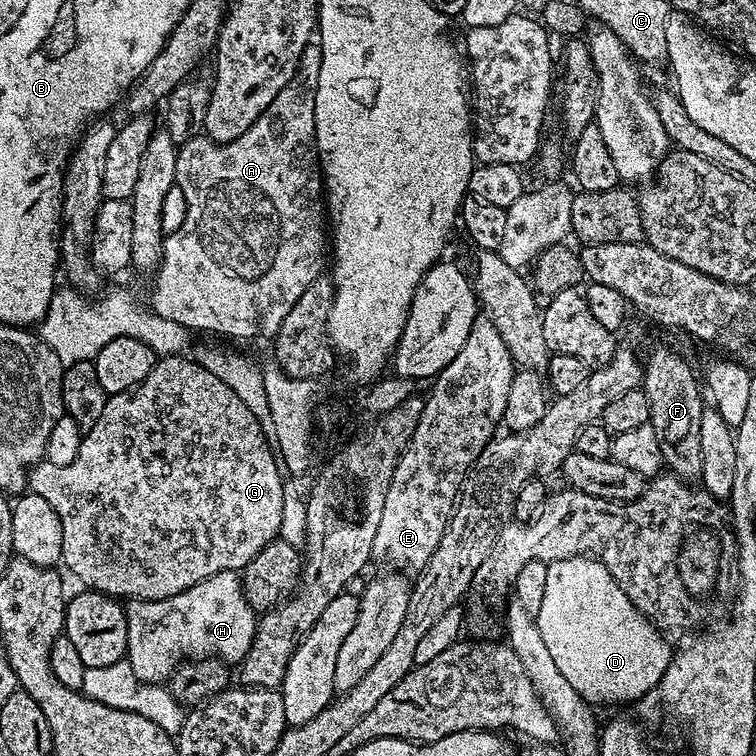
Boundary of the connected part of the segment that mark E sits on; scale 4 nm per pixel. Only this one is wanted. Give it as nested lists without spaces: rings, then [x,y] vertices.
[[[487,314],[477,315],[474,326],[470,326],[466,346],[462,346],[454,362],[450,362],[450,366],[443,368],[435,377],[431,385],[432,393],[427,393],[424,402],[422,418],[418,420],[418,426],[390,478],[386,503],[382,506],[382,519],[378,522],[378,534],[374,534],[373,561],[385,560],[396,570],[419,570],[427,566],[434,550],[438,550],[438,544],[442,542],[442,534],[446,534],[446,526],[452,520],[452,511],[456,509],[468,471],[478,454],[482,454],[484,447],[497,435],[506,410],[506,396],[510,394],[510,382],[516,371],[518,369],[512,363],[510,350],[506,348],[502,334],[498,334],[498,326],[494,326]]]

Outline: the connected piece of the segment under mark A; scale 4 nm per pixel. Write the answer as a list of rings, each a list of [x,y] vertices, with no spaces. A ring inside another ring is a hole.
[[[309,43],[305,48],[300,66],[292,81],[287,84],[266,106],[266,110],[242,134],[242,138],[234,138],[234,142],[219,144],[209,136],[199,135],[190,138],[176,149],[176,186],[182,188],[186,198],[186,216],[182,226],[174,233],[165,235],[164,259],[155,269],[156,285],[152,288],[150,307],[162,318],[170,318],[170,322],[178,322],[190,330],[200,332],[217,332],[220,336],[237,336],[240,340],[252,340],[255,336],[275,337],[278,326],[282,326],[282,318],[290,314],[290,306],[302,298],[306,286],[322,275],[326,268],[326,257],[330,252],[330,228],[326,223],[326,193],[324,190],[324,173],[320,171],[320,152],[316,149],[316,127],[314,126],[314,94],[318,86],[318,70],[322,66],[322,50],[319,43]]]

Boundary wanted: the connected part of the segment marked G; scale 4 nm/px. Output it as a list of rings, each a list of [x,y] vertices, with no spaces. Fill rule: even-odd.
[[[181,354],[157,359],[150,374],[146,374],[138,386],[108,396],[98,422],[83,433],[74,462],[66,466],[54,466],[47,462],[37,464],[31,469],[28,488],[54,506],[54,514],[58,514],[58,522],[62,522],[60,558],[63,567],[68,567],[84,583],[85,589],[115,598],[169,600],[174,598],[174,594],[182,594],[182,590],[190,590],[190,586],[198,586],[198,582],[219,572],[239,573],[263,547],[281,535],[280,527],[284,524],[284,480],[280,472],[282,468],[277,453],[246,402],[242,402],[242,398],[238,398],[238,394],[234,394],[234,390],[230,390],[222,378],[210,374],[210,370],[197,364],[195,359]]]

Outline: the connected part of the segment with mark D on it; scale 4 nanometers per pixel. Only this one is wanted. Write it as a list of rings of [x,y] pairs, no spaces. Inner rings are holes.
[[[575,556],[565,560],[554,560],[548,564],[546,570],[546,595],[542,598],[542,606],[535,613],[535,618],[538,630],[541,631],[542,639],[546,642],[546,647],[550,650],[555,665],[561,670],[563,677],[593,706],[599,706],[599,704],[624,704],[627,700],[643,701],[650,690],[658,687],[660,679],[666,674],[674,655],[674,648],[671,648],[664,641],[665,633],[657,628],[647,616],[644,616],[643,613],[636,609],[634,602],[625,594],[622,586],[618,584],[604,563],[601,560],[593,560],[590,556]]]

